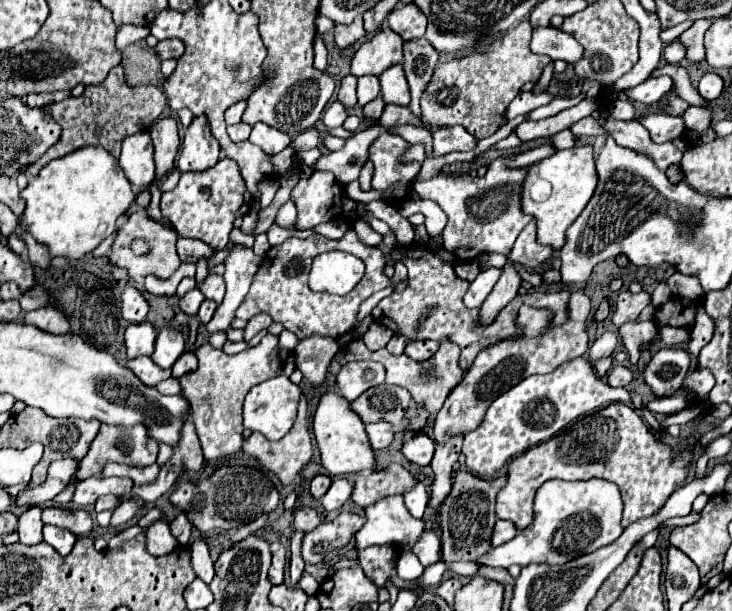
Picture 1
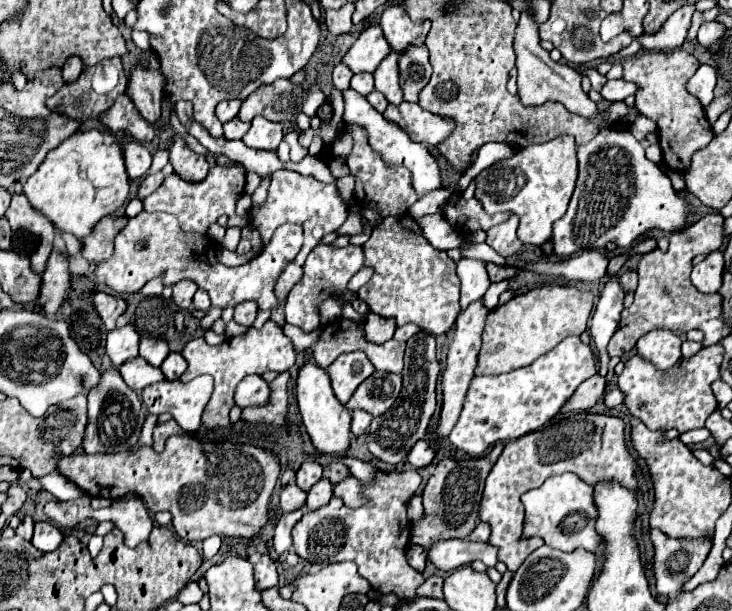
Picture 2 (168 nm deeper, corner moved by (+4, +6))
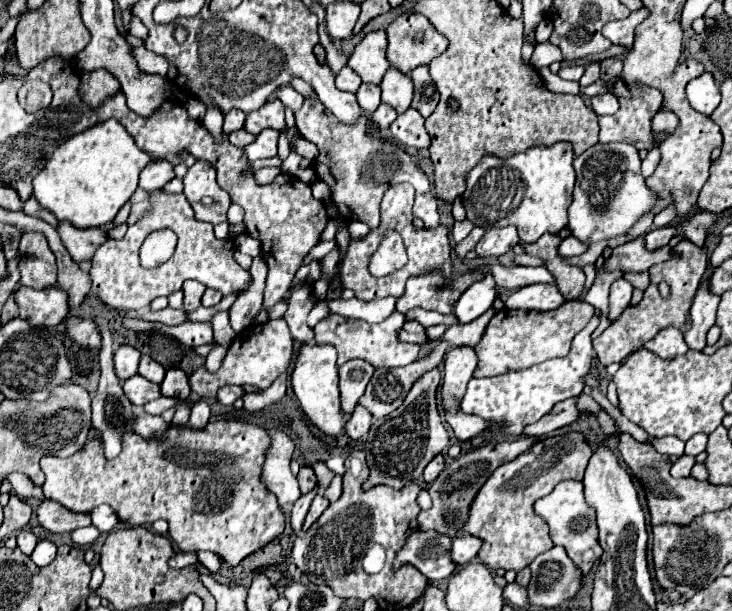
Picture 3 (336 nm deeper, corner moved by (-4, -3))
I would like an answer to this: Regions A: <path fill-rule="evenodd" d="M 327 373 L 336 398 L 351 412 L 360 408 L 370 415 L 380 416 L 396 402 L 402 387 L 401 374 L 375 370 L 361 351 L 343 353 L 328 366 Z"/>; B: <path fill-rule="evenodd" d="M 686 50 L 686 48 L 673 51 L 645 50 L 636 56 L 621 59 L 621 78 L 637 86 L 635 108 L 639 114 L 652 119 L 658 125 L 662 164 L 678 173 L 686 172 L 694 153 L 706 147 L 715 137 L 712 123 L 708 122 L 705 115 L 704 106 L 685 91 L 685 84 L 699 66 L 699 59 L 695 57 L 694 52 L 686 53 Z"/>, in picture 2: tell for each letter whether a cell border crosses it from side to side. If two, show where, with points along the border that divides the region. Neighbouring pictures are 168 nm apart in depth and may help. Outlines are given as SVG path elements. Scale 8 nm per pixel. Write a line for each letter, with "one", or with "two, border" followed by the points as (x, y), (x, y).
A: two, border (374, 369), (352, 392), (345, 404)
B: one

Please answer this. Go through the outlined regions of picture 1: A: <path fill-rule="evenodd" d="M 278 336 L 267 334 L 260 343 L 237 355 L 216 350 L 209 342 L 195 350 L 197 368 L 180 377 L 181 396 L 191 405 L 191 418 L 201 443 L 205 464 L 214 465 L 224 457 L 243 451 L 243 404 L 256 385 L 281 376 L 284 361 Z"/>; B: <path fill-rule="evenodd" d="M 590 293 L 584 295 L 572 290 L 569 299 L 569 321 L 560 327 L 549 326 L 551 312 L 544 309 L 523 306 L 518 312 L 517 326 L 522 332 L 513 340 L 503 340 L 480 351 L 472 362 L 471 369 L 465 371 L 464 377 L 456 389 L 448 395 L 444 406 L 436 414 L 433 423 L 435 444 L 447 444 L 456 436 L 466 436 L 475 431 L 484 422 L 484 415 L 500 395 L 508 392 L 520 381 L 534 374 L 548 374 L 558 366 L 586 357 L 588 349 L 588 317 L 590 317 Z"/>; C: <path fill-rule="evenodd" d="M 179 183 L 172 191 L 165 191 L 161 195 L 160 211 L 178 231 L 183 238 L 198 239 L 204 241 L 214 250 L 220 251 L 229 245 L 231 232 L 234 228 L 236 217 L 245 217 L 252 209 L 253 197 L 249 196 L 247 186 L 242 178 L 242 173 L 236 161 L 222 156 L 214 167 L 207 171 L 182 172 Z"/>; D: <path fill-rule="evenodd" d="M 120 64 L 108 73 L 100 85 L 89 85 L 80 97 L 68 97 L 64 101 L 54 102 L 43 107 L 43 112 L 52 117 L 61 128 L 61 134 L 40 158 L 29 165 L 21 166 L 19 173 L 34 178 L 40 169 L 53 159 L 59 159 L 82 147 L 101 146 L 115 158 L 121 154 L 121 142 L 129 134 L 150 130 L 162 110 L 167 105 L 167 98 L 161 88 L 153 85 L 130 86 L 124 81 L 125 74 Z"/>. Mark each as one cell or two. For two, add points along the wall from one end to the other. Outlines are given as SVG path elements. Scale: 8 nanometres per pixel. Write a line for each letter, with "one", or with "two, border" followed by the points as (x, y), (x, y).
A: one
B: one
C: one
D: one

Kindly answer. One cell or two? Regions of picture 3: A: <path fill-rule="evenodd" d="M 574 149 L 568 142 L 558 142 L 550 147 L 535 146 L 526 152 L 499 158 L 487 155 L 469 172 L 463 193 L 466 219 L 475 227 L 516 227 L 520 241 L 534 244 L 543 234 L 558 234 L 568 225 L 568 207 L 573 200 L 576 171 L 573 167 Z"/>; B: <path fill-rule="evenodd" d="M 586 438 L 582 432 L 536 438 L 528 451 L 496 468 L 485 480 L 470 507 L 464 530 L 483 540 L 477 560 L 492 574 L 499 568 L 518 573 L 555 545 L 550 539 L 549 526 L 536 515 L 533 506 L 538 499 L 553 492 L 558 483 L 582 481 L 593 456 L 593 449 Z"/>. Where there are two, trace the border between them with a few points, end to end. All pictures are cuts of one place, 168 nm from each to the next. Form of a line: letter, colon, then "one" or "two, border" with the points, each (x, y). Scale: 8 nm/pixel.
A: one
B: one

